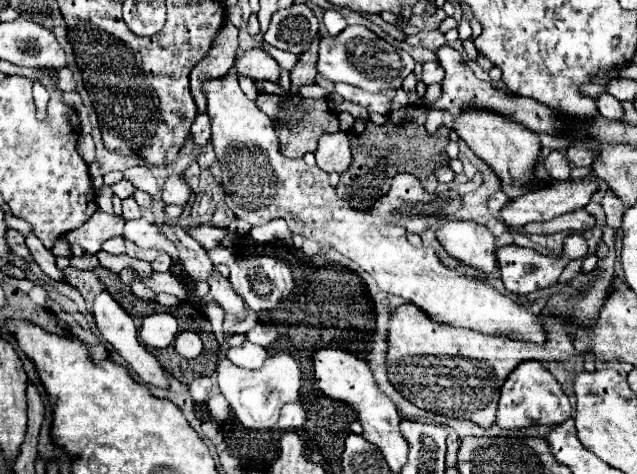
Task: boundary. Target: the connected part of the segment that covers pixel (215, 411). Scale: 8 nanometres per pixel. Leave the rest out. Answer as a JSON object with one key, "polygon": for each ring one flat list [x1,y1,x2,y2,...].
{"polygon":[[222,392,214,394,210,400,208,400,208,410,212,414,212,418,218,418,218,420,226,420,228,418,228,412,230,412,230,406,224,398]]}

